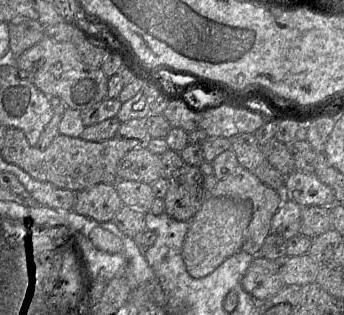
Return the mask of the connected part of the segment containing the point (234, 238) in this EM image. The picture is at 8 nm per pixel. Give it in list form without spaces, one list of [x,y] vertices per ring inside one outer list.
[[[209,195],[190,220],[182,246],[182,259],[189,275],[202,278],[212,273],[225,259],[241,250],[252,217],[250,200]]]

